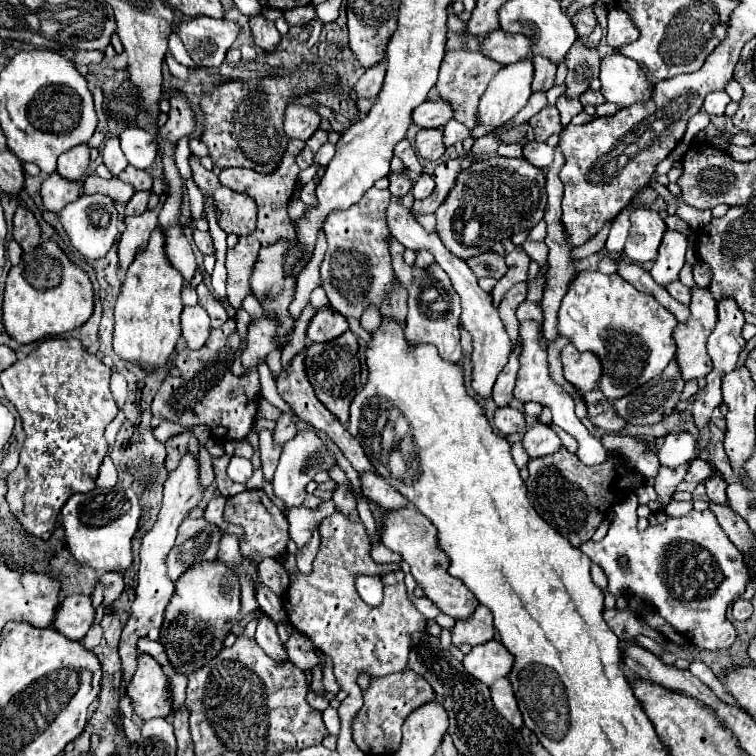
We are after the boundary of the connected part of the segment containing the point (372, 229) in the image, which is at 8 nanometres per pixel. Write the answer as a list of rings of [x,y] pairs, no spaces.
[[[371,188],[365,192],[359,204],[349,210],[333,212],[325,220],[327,252],[321,262],[321,288],[327,292],[333,310],[345,318],[361,318],[369,306],[377,306],[397,290],[397,276],[391,264],[389,252],[389,226],[385,226],[385,210],[391,202],[389,190]]]

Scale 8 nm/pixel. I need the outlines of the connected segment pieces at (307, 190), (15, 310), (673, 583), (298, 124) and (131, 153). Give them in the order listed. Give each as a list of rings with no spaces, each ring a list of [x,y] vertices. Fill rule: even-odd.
[[[315,180],[299,186],[299,198],[309,206],[315,202]]]
[[[47,240],[41,246],[37,246],[33,252],[23,254],[23,260],[19,266],[13,266],[7,276],[5,284],[5,300],[3,300],[3,324],[9,336],[21,344],[39,342],[45,336],[57,336],[71,332],[85,324],[89,316],[93,314],[93,286],[89,276],[77,268],[63,250]],[[47,260],[57,260],[61,264],[61,282],[55,288],[35,288],[27,278],[25,270],[27,266],[45,266]]]
[[[631,492],[623,502],[613,506],[615,520],[611,522],[611,528],[607,536],[601,542],[585,542],[581,544],[581,552],[585,552],[595,564],[599,564],[607,576],[607,590],[613,598],[619,596],[637,596],[645,604],[649,604],[667,624],[671,624],[683,638],[693,642],[697,648],[715,652],[729,648],[735,638],[737,630],[733,622],[727,618],[729,604],[737,600],[749,582],[749,572],[743,564],[743,554],[725,538],[725,532],[721,530],[717,518],[713,518],[711,510],[697,512],[691,510],[687,516],[681,518],[669,518],[665,524],[649,526],[647,530],[637,530],[637,496]],[[619,556],[629,558],[631,572],[623,572],[617,564]]]
[[[289,104],[285,110],[283,128],[287,138],[307,140],[319,128],[319,122],[321,122],[321,116],[315,110],[299,104]]]
[[[127,128],[119,134],[121,150],[125,152],[131,166],[147,170],[157,158],[157,140],[153,134],[141,128]]]

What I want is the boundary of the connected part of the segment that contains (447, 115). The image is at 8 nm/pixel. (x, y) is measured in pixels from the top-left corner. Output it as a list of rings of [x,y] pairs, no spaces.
[[[429,98],[413,110],[413,122],[421,128],[441,128],[453,120],[453,106],[445,98]]]

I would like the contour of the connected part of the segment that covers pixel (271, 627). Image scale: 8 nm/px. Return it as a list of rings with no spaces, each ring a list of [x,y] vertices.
[[[261,610],[255,612],[255,618],[257,618],[257,634],[255,634],[255,640],[257,644],[273,658],[273,660],[287,660],[287,654],[283,650],[283,644],[281,640],[277,638],[277,630],[275,630],[275,624],[269,622],[269,618],[265,618],[265,614],[261,614]]]

